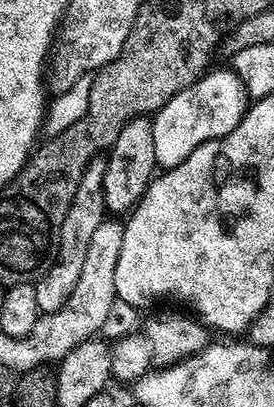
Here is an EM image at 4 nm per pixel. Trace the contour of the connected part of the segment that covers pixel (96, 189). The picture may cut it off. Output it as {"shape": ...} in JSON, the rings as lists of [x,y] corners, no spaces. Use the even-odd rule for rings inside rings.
{"shape":[[[95,157],[86,166],[84,177],[80,181],[80,189],[76,189],[76,197],[72,197],[72,205],[68,209],[68,217],[64,217],[64,225],[60,229],[58,256],[54,264],[47,269],[34,283],[36,289],[36,305],[39,312],[55,311],[68,301],[72,289],[76,289],[76,281],[80,277],[80,269],[84,269],[84,257],[88,257],[88,245],[92,241],[92,233],[104,222],[103,216],[86,215],[86,203],[104,204],[105,158]]]}

